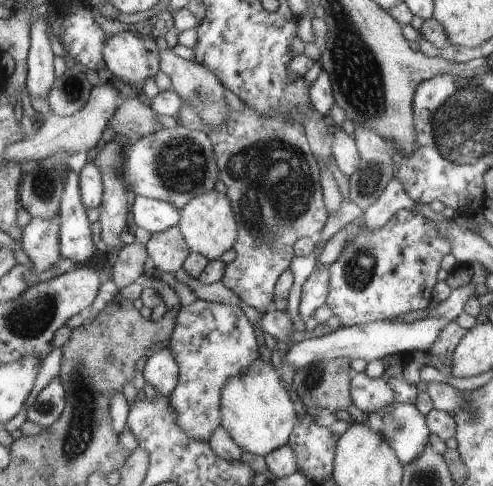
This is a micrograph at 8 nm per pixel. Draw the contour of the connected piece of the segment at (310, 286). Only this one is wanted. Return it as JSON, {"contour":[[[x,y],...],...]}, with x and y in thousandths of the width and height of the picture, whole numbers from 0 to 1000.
{"contour":[[[641,545],[637,549],[633,564],[613,584],[604,650],[621,658],[661,621],[669,572],[671,551],[665,545]]]}

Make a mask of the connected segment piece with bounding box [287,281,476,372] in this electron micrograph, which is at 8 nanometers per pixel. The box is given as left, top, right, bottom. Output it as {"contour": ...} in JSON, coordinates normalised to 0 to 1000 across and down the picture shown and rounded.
{"contour":[[[957,578],[917,597],[913,611],[888,626],[888,634],[872,636],[874,650],[860,658],[838,665],[809,665],[807,660],[751,660],[730,665],[712,673],[690,673],[653,693],[627,695],[588,710],[582,720],[582,749],[596,757],[598,765],[615,753],[633,749],[637,743],[663,743],[686,735],[716,741],[734,737],[748,747],[755,741],[773,741],[779,733],[834,730],[846,720],[868,726],[880,702],[888,695],[890,683],[913,660],[925,658],[939,640],[941,628],[951,611],[966,601],[966,584]]]}

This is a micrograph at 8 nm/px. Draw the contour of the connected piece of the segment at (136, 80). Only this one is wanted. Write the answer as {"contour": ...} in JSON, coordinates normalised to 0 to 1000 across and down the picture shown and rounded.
{"contour":[[[268,64],[221,72],[211,97],[219,140],[280,187],[327,144],[325,105],[316,78]]]}

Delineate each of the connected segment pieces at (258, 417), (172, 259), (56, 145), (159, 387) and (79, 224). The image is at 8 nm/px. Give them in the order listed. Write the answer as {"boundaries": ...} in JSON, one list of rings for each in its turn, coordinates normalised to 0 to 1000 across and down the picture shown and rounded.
{"boundaries":[[[[531,737],[497,759],[491,774],[479,772],[462,782],[446,831],[458,889],[491,926],[507,934],[548,936],[552,928],[584,914],[596,893],[600,840],[552,747],[533,745]]],[[[361,465],[306,481],[294,512],[306,547],[329,560],[355,562],[365,556],[377,539],[377,527],[385,525],[377,490]]],[[[227,169],[191,179],[183,210],[158,235],[144,241],[112,235],[101,241],[73,278],[20,300],[14,309],[14,327],[45,337],[59,329],[91,329],[132,313],[156,319],[191,309],[207,292],[223,259],[223,243],[237,235],[239,198],[243,189],[235,185],[235,175]]],[[[343,712],[300,737],[290,774],[325,813],[341,817],[355,802],[363,790],[363,747]]],[[[150,348],[136,370],[124,432],[124,496],[130,531],[156,539],[158,547],[183,539],[201,502],[191,498],[187,453],[178,449],[178,424],[164,389],[164,356]]]]}

